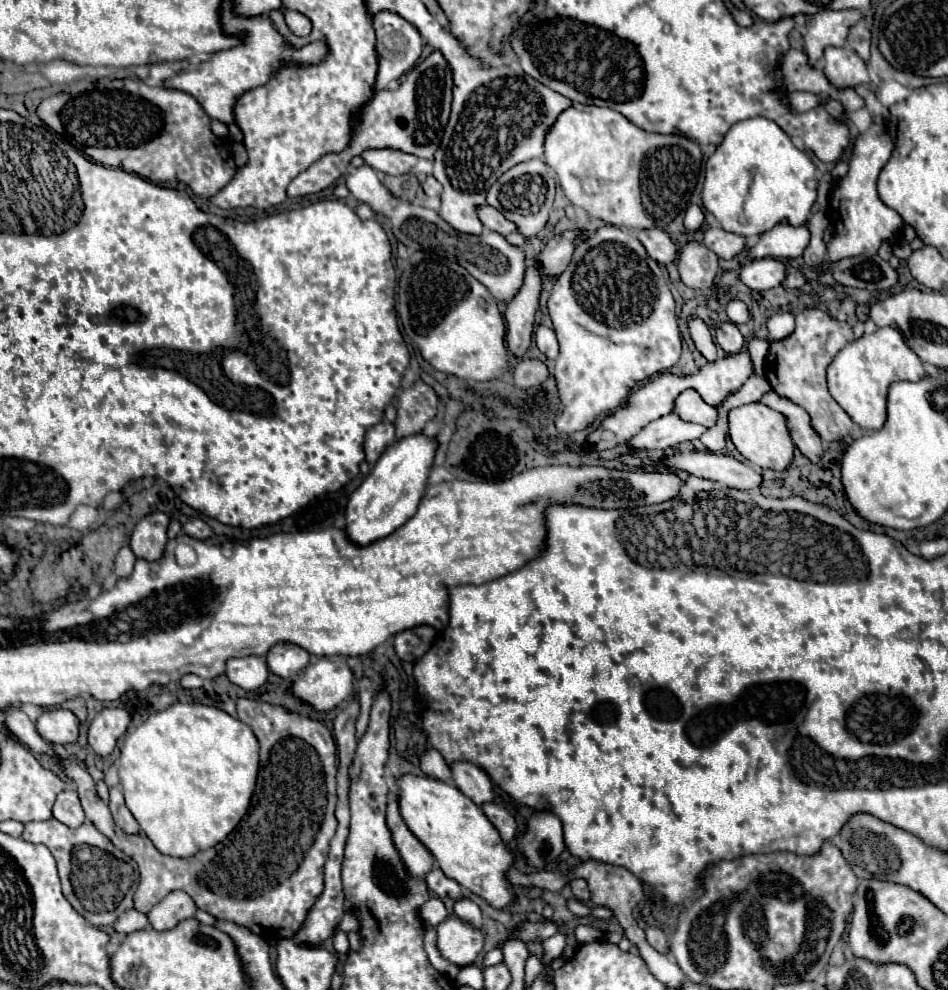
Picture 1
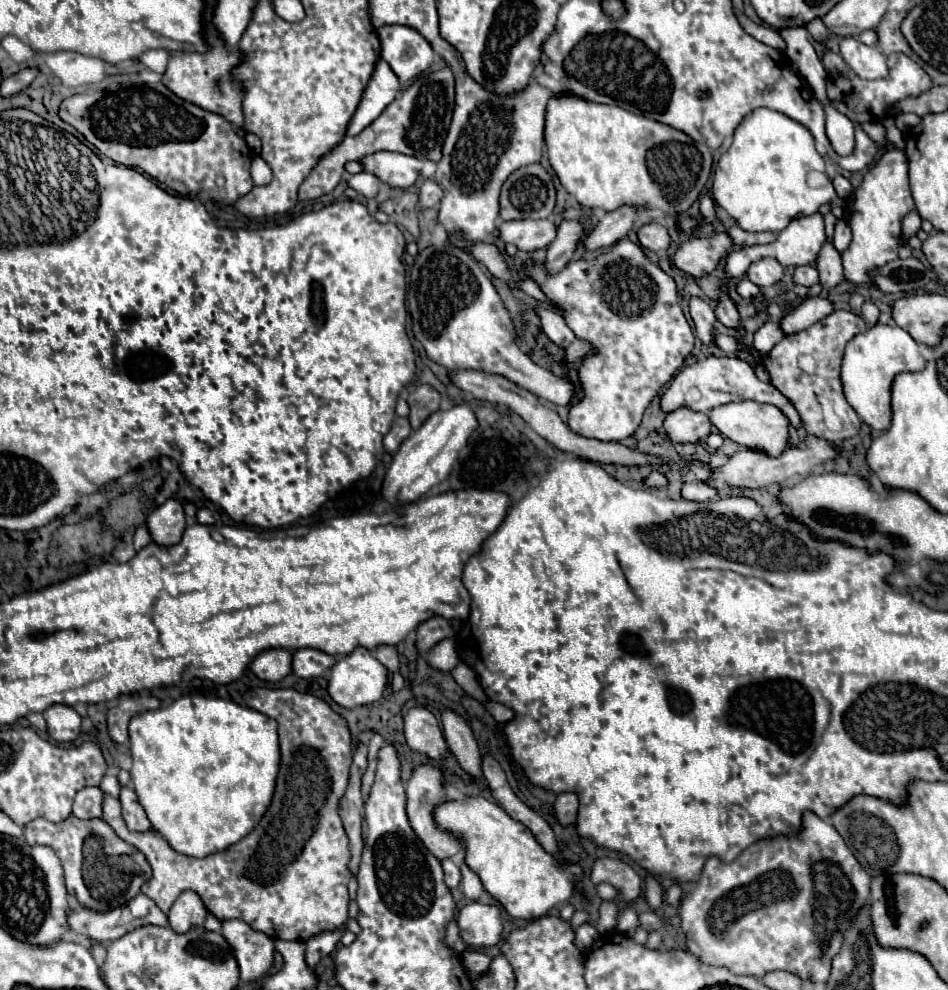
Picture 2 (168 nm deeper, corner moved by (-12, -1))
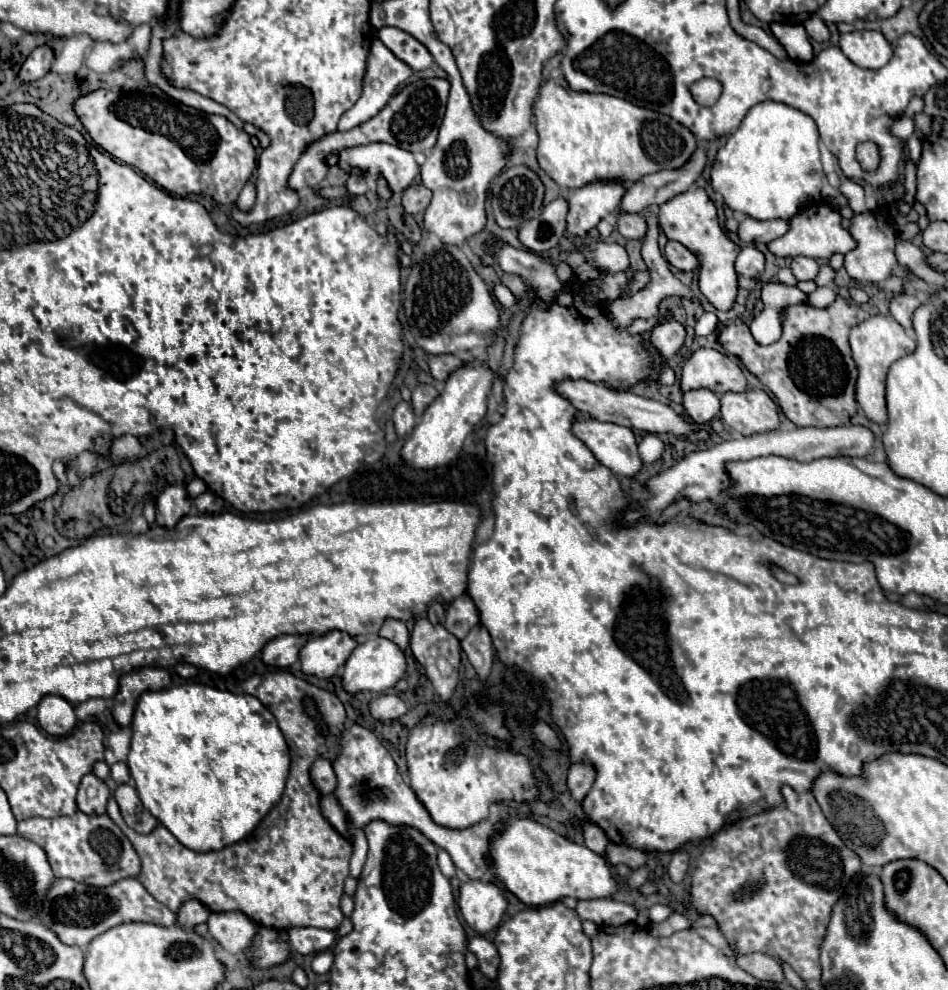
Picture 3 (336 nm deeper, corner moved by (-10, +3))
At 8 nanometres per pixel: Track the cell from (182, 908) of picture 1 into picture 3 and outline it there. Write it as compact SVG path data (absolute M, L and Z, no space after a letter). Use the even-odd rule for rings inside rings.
M188 900L180 912L178 912L178 924L184 928L194 928L196 924L206 922L210 916L210 910L202 906L198 900Z

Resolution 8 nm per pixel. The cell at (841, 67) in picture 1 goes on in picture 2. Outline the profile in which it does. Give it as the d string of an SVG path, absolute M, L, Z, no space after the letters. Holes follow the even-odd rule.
M842 38L840 54L846 60L846 64L856 72L856 76L860 78L874 80L874 78L884 78L888 74L886 56L878 48L866 46L860 40Z

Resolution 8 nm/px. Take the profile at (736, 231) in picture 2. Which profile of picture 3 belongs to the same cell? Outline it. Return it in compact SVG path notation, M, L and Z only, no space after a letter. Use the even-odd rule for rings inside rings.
M742 216L738 236L746 244L760 244L760 242L768 244L768 242L784 236L788 228L790 228L788 220L782 220L782 218L770 220L770 222L758 222L750 216Z

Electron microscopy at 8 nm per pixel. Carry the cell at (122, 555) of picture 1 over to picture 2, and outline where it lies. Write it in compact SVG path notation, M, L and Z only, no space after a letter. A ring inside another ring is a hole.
M140 526L140 528L136 530L136 534L134 534L134 550L140 552L140 550L142 550L144 546L148 546L150 542L152 542L152 538L150 538L146 526Z

